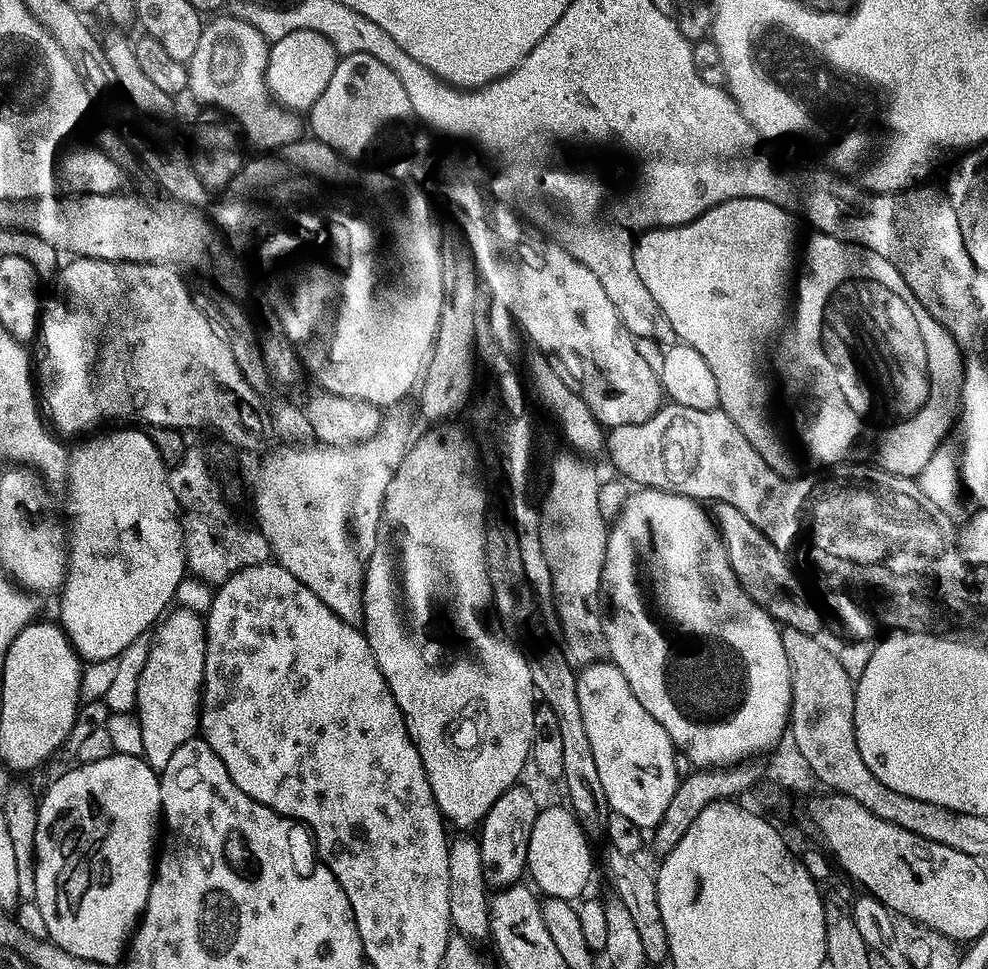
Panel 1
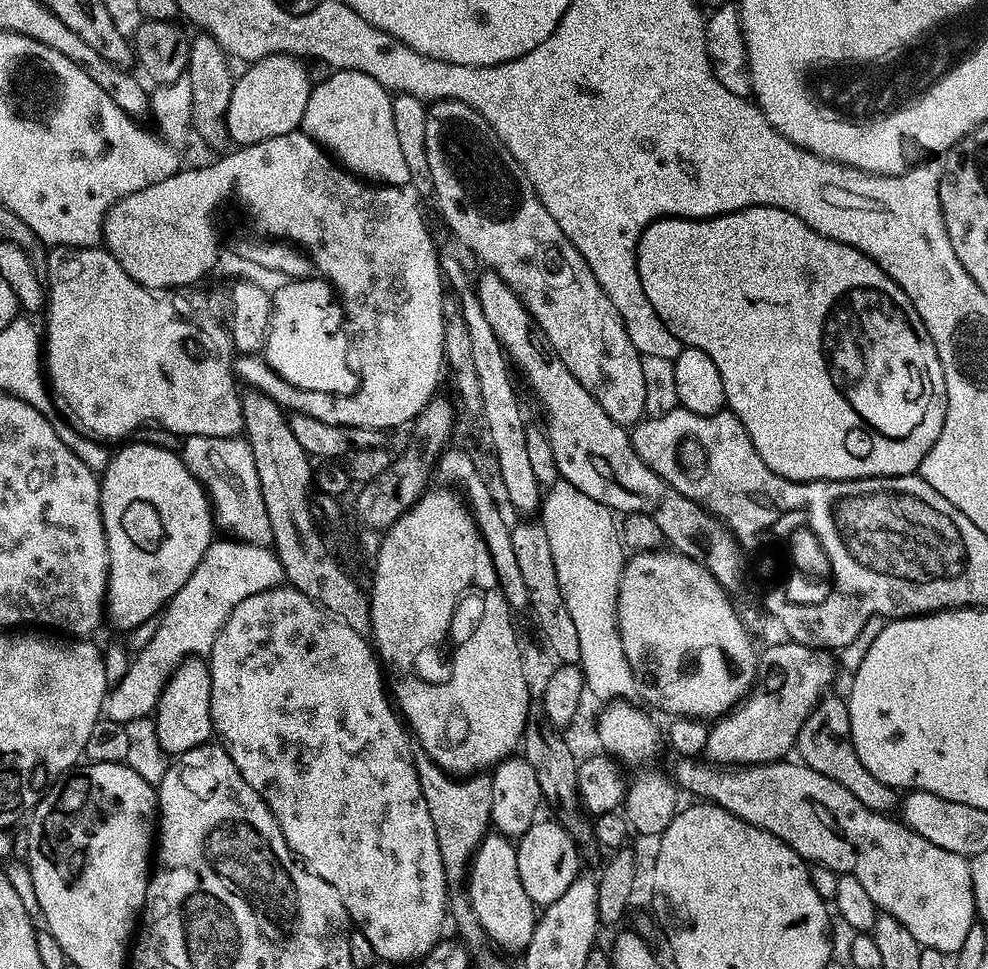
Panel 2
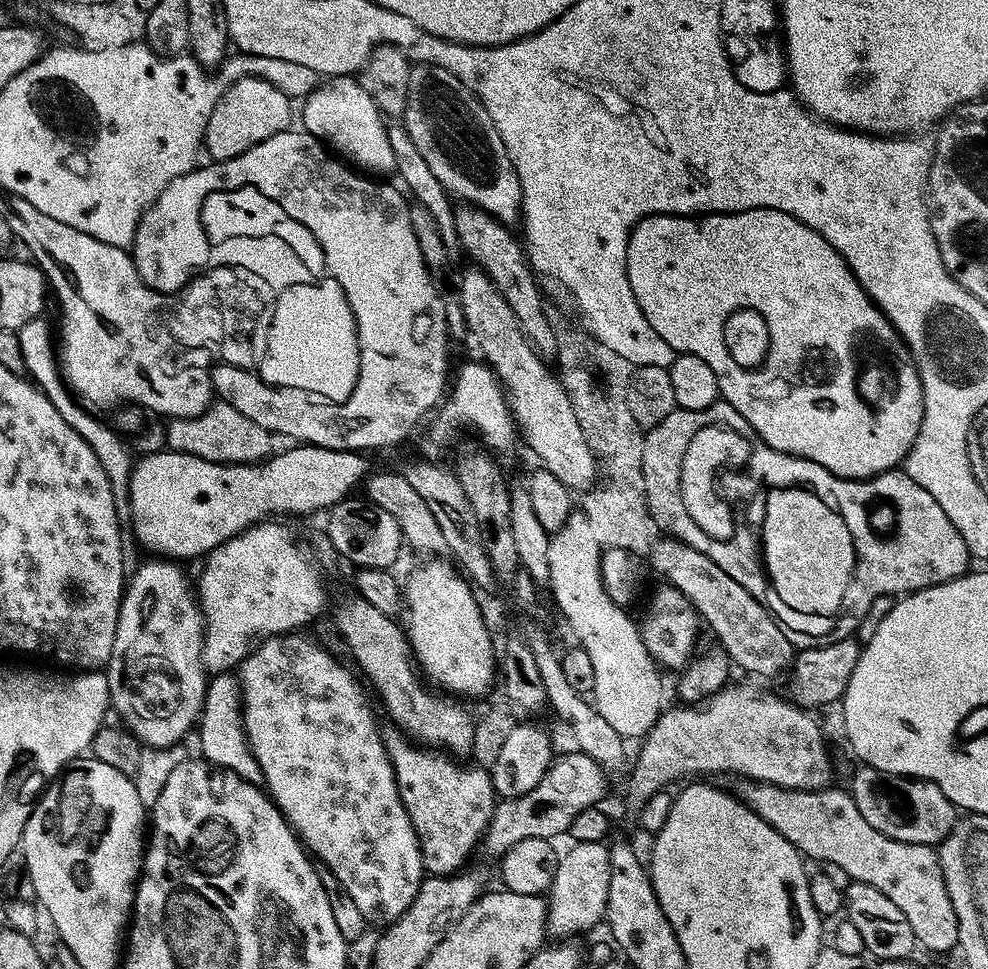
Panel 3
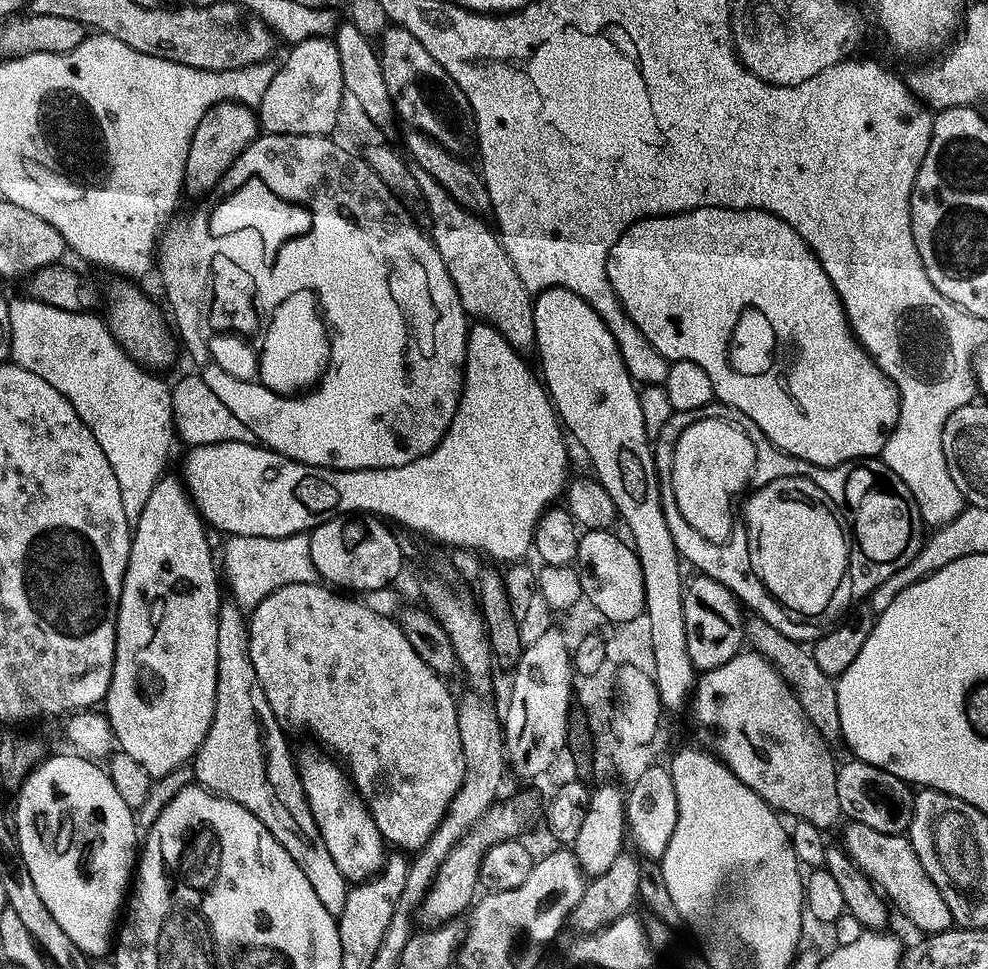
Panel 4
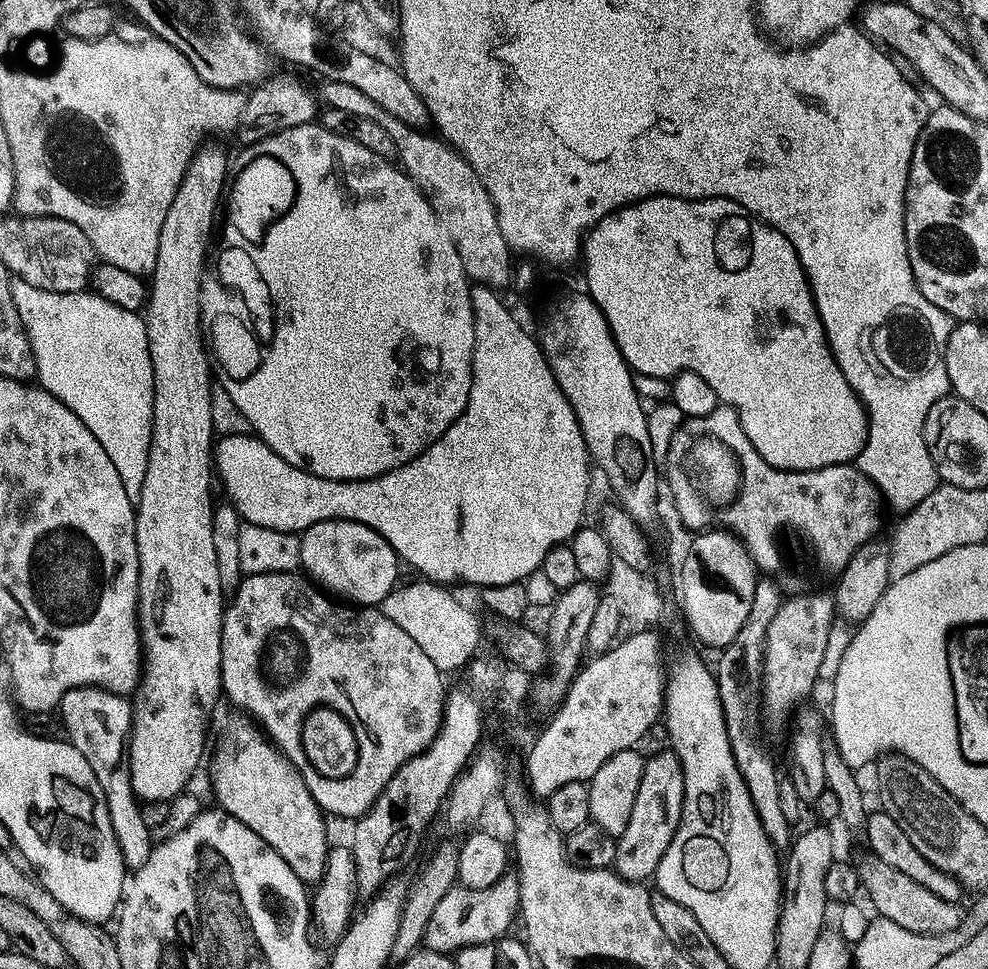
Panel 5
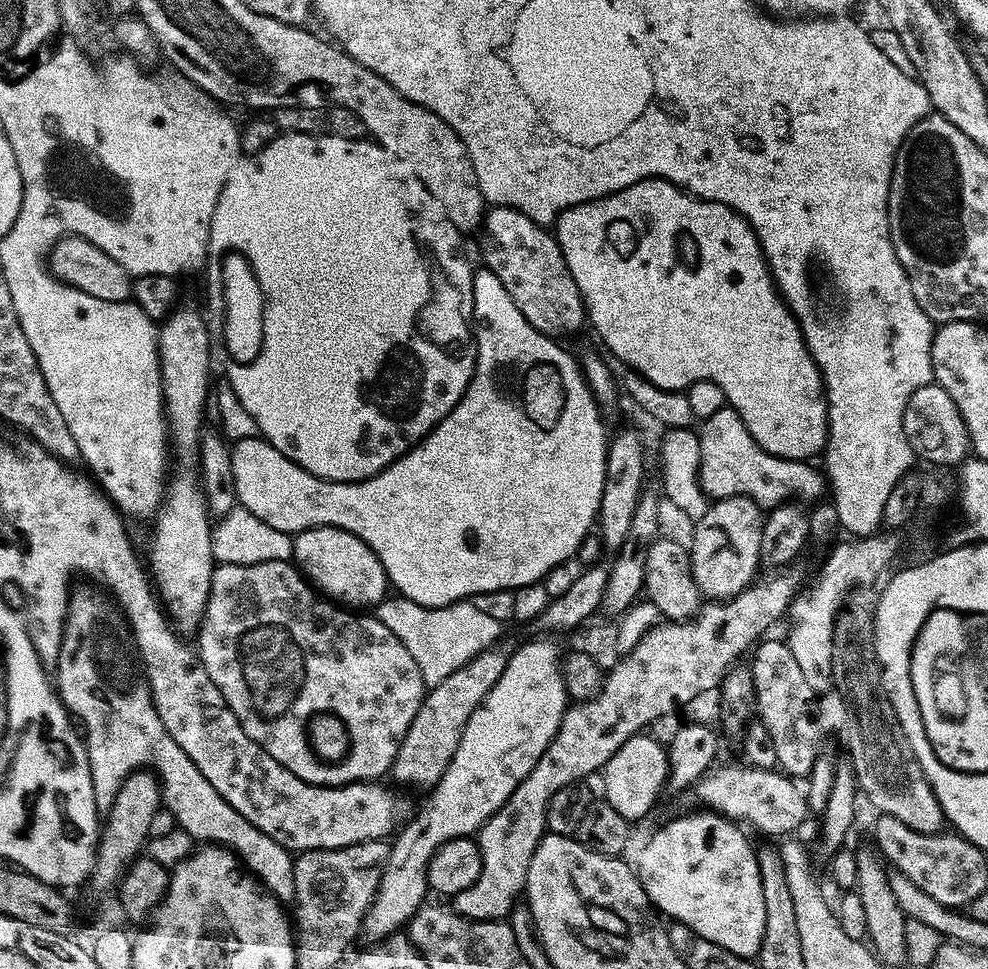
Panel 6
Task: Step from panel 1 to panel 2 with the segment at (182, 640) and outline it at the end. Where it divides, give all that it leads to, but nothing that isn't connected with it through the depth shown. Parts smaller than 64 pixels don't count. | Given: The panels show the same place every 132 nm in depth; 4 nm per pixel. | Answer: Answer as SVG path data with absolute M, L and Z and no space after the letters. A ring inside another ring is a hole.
M190 656L180 660L164 683L160 700L154 709L156 733L162 750L169 757L181 756L186 750L197 748L213 739L210 718L210 670L207 659Z

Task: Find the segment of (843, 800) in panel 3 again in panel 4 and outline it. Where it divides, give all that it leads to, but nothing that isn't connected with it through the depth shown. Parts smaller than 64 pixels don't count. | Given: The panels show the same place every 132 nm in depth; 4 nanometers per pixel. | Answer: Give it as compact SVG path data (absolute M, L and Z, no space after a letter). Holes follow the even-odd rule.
M851 821L843 825L844 841L842 847L849 859L869 877L875 887L897 908L920 934L944 932L953 927L950 906L946 906L946 898L934 886L930 874L922 870L922 862L918 862L918 854L914 854L912 843L907 835L879 833L863 825L862 822Z

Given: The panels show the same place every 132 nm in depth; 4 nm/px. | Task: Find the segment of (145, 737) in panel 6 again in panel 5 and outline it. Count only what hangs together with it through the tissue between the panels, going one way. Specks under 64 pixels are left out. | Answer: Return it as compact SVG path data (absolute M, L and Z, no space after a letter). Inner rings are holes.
M75 688L60 700L58 715L64 719L64 732L69 744L73 744L90 762L100 785L101 793L107 794L109 809L120 807L120 796L116 792L125 791L126 780L122 775L122 761L126 756L126 745L132 730L133 705L127 699L104 688ZM113 788L112 793L108 791Z

